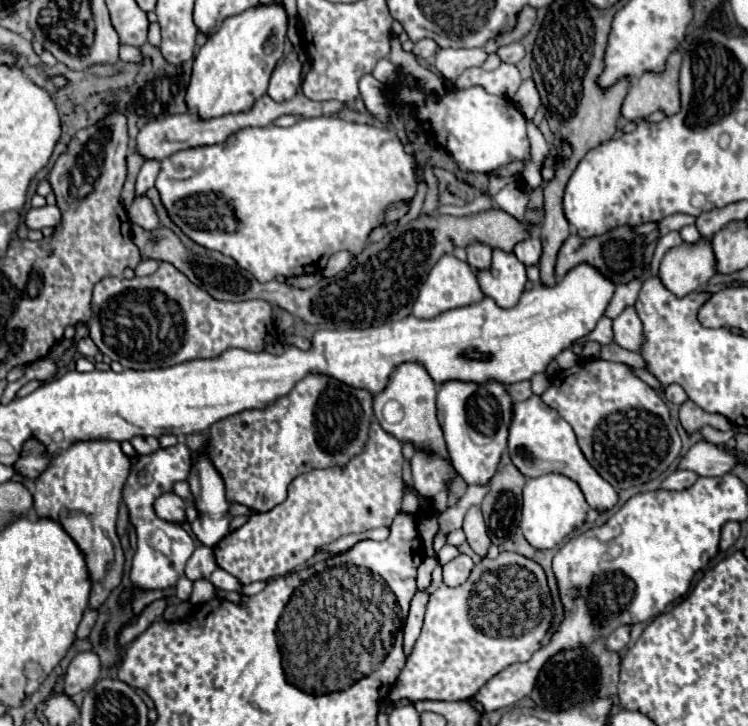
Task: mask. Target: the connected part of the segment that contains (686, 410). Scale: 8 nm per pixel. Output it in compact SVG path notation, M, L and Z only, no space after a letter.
M686 400L680 406L680 424L682 428L692 436L702 430L702 426L712 426L716 430L730 430L732 424L726 416L720 414L708 414L700 406L692 404L692 400Z

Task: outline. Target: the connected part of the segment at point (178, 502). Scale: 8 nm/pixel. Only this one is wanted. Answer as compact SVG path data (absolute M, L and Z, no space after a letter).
M162 494L156 500L154 508L156 508L156 514L168 522L176 522L176 524L186 522L186 512L184 512L186 502L176 494Z

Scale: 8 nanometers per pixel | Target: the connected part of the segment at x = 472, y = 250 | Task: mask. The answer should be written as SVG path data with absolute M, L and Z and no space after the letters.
M472 244L466 248L468 252L468 264L476 270L484 270L488 268L488 264L492 264L492 250L484 244Z

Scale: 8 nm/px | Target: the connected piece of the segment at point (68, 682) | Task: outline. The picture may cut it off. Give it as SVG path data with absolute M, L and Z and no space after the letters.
M92 652L78 654L68 666L68 672L64 678L64 692L68 692L68 696L76 696L76 694L92 688L98 674L100 674L98 656Z

